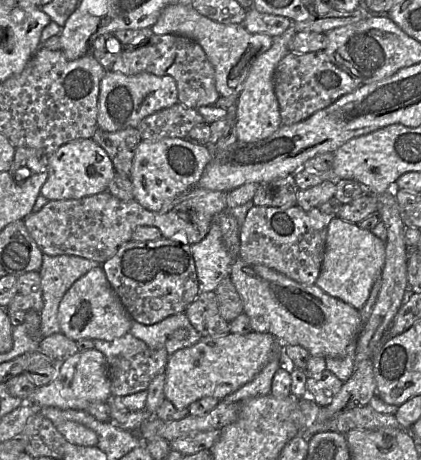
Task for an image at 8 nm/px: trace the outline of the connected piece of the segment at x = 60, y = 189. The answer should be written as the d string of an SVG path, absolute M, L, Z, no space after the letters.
M91 138L76 139L47 155L47 180L40 195L48 200L81 199L106 192L115 169L106 151Z

